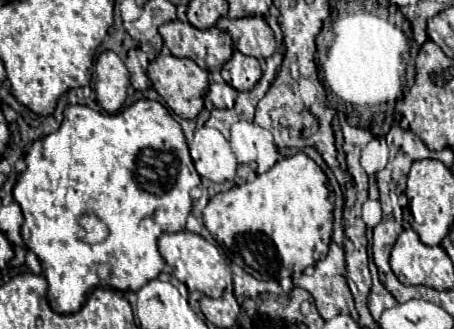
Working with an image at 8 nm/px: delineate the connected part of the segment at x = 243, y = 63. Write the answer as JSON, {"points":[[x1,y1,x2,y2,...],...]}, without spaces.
{"points":[[234,50,232,58,222,68,222,78,234,90,244,92,244,90,252,90,258,84,258,80,262,78,262,68,254,56,246,56]]}

